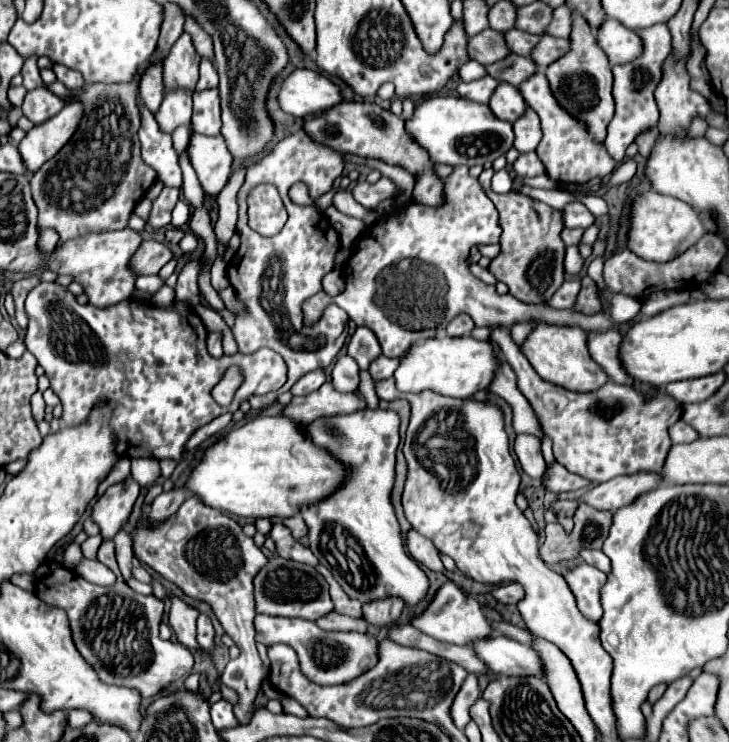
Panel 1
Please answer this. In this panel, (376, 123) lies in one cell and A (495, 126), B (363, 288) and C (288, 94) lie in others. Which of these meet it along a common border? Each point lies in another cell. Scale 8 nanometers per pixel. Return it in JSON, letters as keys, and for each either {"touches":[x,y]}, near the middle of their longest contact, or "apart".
{"A":{"touches":[418,144]},"B":{"touches":[437,206]},"C":{"touches":[323,111]}}

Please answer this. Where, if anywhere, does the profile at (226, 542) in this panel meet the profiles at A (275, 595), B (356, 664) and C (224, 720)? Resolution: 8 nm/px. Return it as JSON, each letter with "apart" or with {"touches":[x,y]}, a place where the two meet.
{"A":{"touches":[252,587]},"B":{"touches":[254,628]},"C":{"touches":[235,718]}}

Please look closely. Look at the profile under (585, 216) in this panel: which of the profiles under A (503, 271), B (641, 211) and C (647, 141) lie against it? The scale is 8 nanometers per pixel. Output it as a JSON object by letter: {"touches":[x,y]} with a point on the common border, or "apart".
{"A":{"touches":[562,220]},"B":"apart","C":"apart"}

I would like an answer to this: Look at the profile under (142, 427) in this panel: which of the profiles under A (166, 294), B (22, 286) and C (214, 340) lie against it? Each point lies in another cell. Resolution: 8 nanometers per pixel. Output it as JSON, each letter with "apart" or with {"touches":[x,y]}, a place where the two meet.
{"A":{"touches":[160,307]},"B":{"touches":[24,303]},"C":{"touches":[207,348]}}

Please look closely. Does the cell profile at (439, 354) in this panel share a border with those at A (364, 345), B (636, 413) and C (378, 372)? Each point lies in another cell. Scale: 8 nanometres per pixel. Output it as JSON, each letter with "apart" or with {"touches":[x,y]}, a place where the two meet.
{"A":"apart","B":{"touches":[498,350]},"C":{"touches":[396,367]}}

